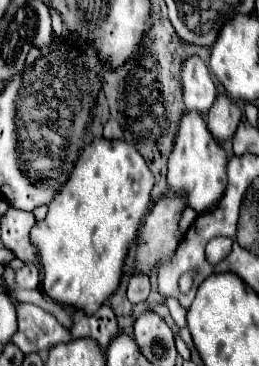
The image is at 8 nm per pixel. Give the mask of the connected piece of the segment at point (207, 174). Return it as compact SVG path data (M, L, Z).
M184 113L178 125L178 135L174 149L168 159L168 189L174 195L182 195L186 199L186 205L192 207L198 215L210 211L226 189L226 153L214 139L210 139L210 133L206 131L206 123L200 115Z

